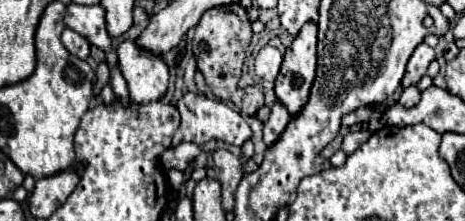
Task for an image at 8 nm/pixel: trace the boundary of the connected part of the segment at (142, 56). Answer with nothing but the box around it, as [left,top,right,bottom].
[118,40,168,104]

